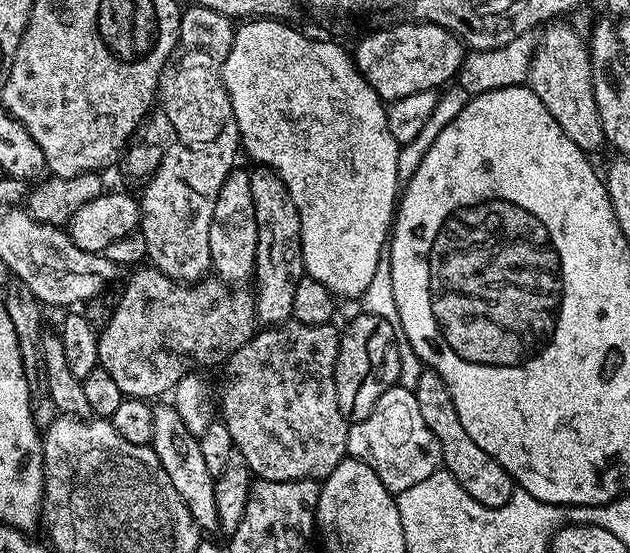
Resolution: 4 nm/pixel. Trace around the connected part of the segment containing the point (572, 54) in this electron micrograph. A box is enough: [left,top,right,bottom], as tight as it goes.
[528,21,606,153]

